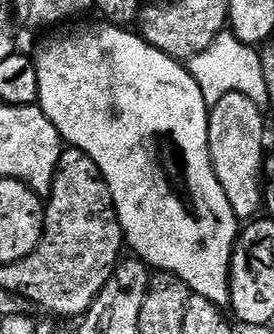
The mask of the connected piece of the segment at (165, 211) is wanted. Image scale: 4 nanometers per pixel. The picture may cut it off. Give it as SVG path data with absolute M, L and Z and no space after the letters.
M87 23L84 27L75 27L72 31L61 32L60 35L51 35L40 45L39 52L34 52L39 86L37 106L43 110L45 117L49 117L49 121L53 121L64 144L85 152L97 165L97 169L101 169L103 179L107 182L107 188L113 197L119 223L123 226L126 246L130 250L132 247L135 250L132 252L156 272L173 272L177 277L181 277L181 281L185 281L185 285L190 287L194 294L209 297L209 301L213 301L218 307L226 308L231 301L231 254L235 252L235 240L239 238L241 223L235 218L233 209L229 205L229 197L225 197L225 189L221 189L221 181L217 181L217 173L213 169L213 161L209 153L209 121L207 120L209 108L201 95L201 89L198 88L197 81L191 76L191 72L180 60L171 59L157 48L149 46L143 40L142 34L134 30L131 32L131 29L123 25L99 23Z

